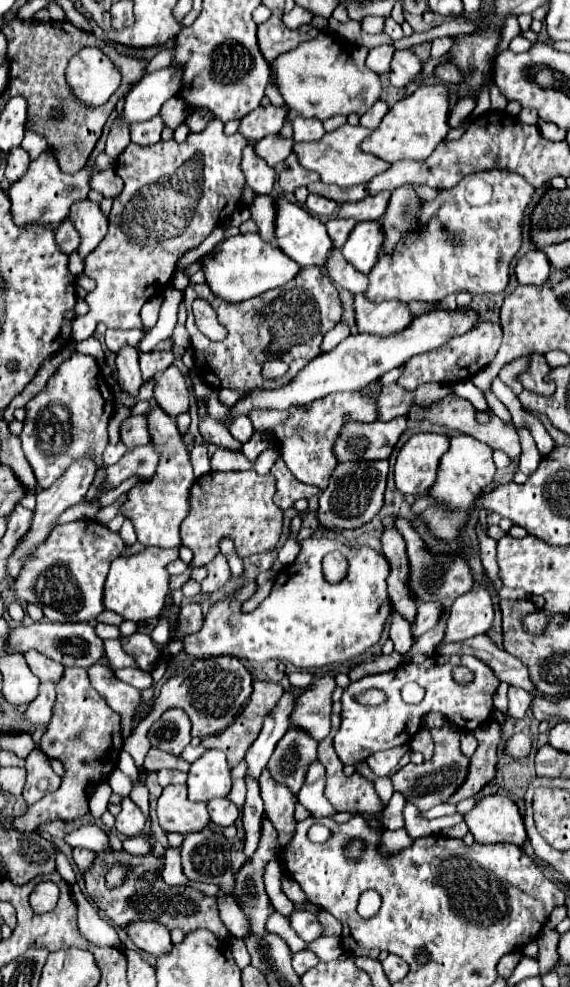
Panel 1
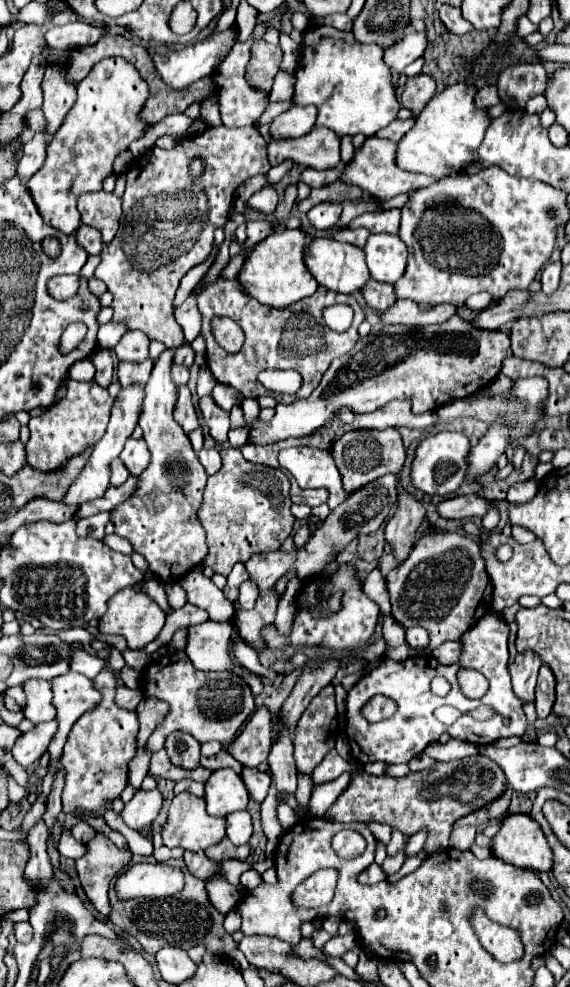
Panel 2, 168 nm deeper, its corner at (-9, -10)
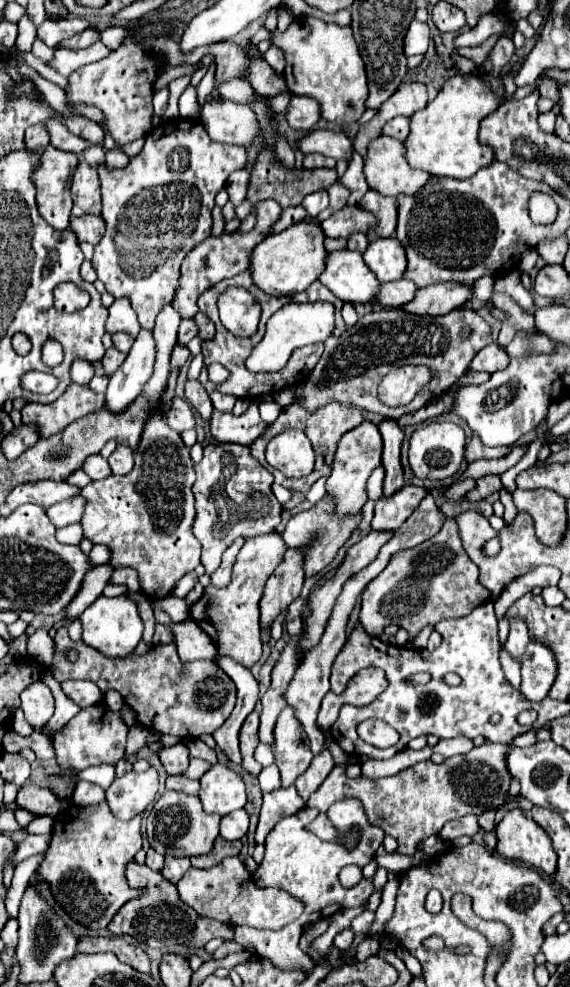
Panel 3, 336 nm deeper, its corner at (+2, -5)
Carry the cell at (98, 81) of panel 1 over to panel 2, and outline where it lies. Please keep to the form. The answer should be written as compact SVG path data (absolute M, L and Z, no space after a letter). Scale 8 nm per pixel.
M121 57L103 59L93 71L77 83L77 101L65 117L65 123L57 129L47 145L47 161L41 171L33 175L27 185L39 207L43 221L65 235L79 229L77 197L85 191L101 189L105 177L109 177L113 159L119 151L125 151L131 141L145 135L149 123L139 119L139 113L149 97L149 85L139 71Z

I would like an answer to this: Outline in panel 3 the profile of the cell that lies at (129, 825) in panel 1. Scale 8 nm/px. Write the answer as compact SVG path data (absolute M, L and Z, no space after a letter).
M148 768L142 774L128 772L116 778L106 790L106 802L112 814L120 820L130 820L146 810L146 806L156 798L158 792L158 772Z

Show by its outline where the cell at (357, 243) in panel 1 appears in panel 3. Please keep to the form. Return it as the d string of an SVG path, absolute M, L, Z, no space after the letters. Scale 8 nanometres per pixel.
M394 236L372 238L368 248L364 250L364 262L380 282L398 280L406 270L404 248Z

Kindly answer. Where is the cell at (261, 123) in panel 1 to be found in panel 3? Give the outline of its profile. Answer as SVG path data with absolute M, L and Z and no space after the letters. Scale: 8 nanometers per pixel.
M292 96L286 110L286 122L294 130L302 130L302 132L312 130L320 122L318 102L308 96Z

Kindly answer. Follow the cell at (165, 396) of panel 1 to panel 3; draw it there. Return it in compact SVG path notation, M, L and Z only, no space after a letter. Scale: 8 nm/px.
M176 396L172 398L172 406L168 412L168 424L176 432L184 432L188 428L194 428L194 412L186 400L176 398Z

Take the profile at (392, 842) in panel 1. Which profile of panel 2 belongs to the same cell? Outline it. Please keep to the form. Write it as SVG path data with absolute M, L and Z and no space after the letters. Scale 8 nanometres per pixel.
M377 863L369 865L369 867L359 875L359 883L365 883L365 885L373 885L373 883L379 883L379 881L385 881L385 873L381 871L381 865L377 865Z

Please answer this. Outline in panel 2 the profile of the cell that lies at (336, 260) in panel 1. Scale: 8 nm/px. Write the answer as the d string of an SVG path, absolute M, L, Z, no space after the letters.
M369 281L369 287L365 287L365 291L361 291L365 301L377 309L377 311L385 311L389 309L395 301L395 287L391 283L379 283L379 281Z

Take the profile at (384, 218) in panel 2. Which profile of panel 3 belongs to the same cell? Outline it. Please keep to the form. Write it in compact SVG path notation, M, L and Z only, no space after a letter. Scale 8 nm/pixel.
M368 190L358 206L362 206L362 210L366 210L378 218L378 226L374 226L376 236L392 236L394 234L396 198L386 198L374 190Z

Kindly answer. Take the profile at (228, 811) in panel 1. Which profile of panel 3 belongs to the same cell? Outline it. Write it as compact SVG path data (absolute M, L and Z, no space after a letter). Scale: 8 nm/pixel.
M234 810L220 822L220 836L226 840L240 840L248 832L248 814L246 810Z

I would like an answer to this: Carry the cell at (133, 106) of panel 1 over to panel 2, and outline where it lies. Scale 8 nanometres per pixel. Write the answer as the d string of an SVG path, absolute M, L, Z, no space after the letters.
M235 21L229 29L225 29L221 33L215 33L215 35L207 35L205 39L201 39L201 41L197 41L193 45L185 45L181 49L175 49L175 51L165 53L165 55L155 53L153 55L153 65L155 65L157 73L165 79L165 83L169 83L173 89L187 87L187 85L195 83L197 79L201 79L205 75L211 75L219 67L219 63L227 57L227 53L235 45L237 35L239 35L239 25Z

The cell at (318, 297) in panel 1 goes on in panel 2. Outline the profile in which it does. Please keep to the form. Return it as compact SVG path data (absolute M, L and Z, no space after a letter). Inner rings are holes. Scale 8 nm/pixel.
M217 279L209 287L205 287L197 299L199 311L203 315L201 333L207 339L207 363L209 363L213 377L223 385L235 387L237 391L243 393L243 397L261 397L261 395L267 395L269 391L257 381L259 371L263 371L263 369L295 369L303 377L303 387L295 393L295 399L311 395L313 389L317 387L317 383L321 381L321 375L325 373L325 369L329 369L329 363L337 355L343 355L345 351L349 351L349 347L353 347L353 343L357 343L357 339L359 339L357 327L365 319L359 303L351 295L347 295L345 303L355 309L353 327L349 331L345 331L345 335L337 335L337 333L329 331L321 323L321 311L329 305L335 305L339 299L341 297L335 291L319 287L311 297L305 297L305 299L293 303L291 307L285 307L285 309L271 307L269 309L269 307L261 305L257 299L253 299L251 295L247 295L241 289L241 283L237 279ZM213 317L229 317L235 323L239 323L239 327L245 333L245 343L243 343L241 351L227 353L215 341L213 331L211 331Z

